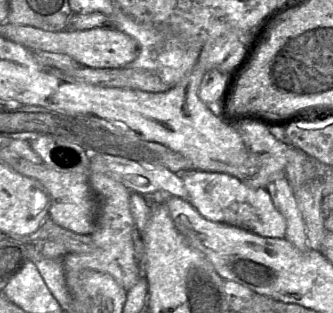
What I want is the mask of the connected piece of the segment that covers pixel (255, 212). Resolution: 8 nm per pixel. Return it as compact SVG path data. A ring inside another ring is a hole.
M188 170L180 174L187 190L187 201L205 218L214 222L226 223L266 238L284 238L287 223L277 210L266 188L253 187L245 181L220 172Z

